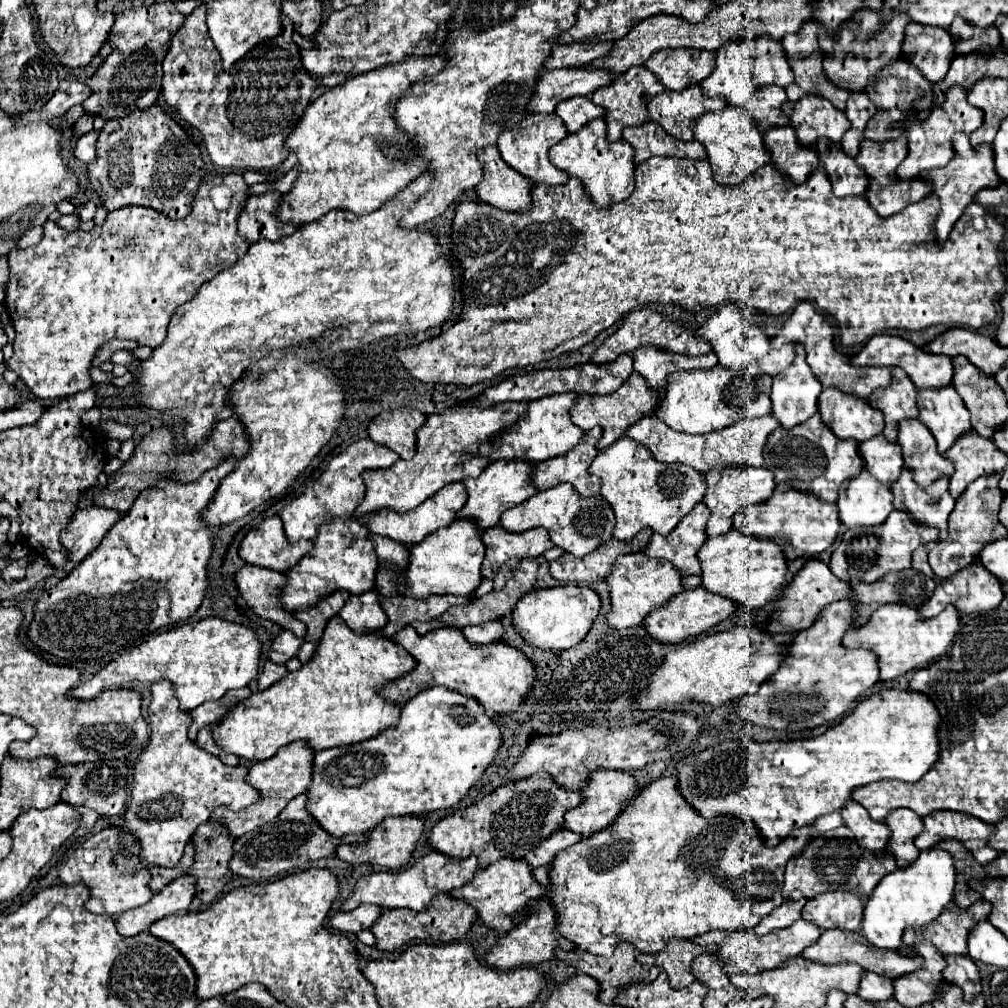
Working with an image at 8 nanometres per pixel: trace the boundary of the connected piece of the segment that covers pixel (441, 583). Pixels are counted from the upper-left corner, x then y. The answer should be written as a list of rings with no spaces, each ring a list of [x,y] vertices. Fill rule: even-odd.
[[[457,519],[449,527],[429,535],[429,539],[423,539],[421,543],[411,545],[411,559],[403,573],[397,573],[395,567],[381,567],[377,571],[375,589],[385,595],[399,593],[399,595],[411,595],[417,599],[423,599],[429,595],[473,595],[473,591],[481,583],[483,557],[485,557],[485,543],[481,539],[481,531],[479,531],[475,519]]]

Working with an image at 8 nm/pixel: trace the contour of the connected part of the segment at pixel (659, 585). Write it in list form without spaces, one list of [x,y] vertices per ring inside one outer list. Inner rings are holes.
[[[643,551],[617,557],[613,571],[607,575],[605,581],[611,591],[611,613],[607,615],[607,623],[615,629],[641,625],[649,613],[683,591],[681,571],[677,571],[677,567],[673,567],[671,563],[647,557]]]

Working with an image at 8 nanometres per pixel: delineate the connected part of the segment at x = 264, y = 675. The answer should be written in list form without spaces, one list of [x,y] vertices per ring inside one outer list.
[[[265,661],[263,665],[263,671],[261,671],[261,677],[259,677],[259,689],[267,689],[271,687],[273,683],[277,683],[279,679],[283,679],[287,675],[287,667],[285,665],[277,665],[273,661]]]

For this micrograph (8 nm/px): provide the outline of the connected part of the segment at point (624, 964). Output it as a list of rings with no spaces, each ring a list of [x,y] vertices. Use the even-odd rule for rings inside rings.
[[[619,943],[617,951],[611,957],[599,957],[589,951],[563,951],[563,949],[557,949],[555,957],[577,967],[581,973],[597,979],[601,985],[599,999],[603,999],[605,1003],[613,1003],[615,997],[625,987],[633,983],[649,981],[649,975],[651,975],[649,967],[639,965],[635,961],[633,943]]]

